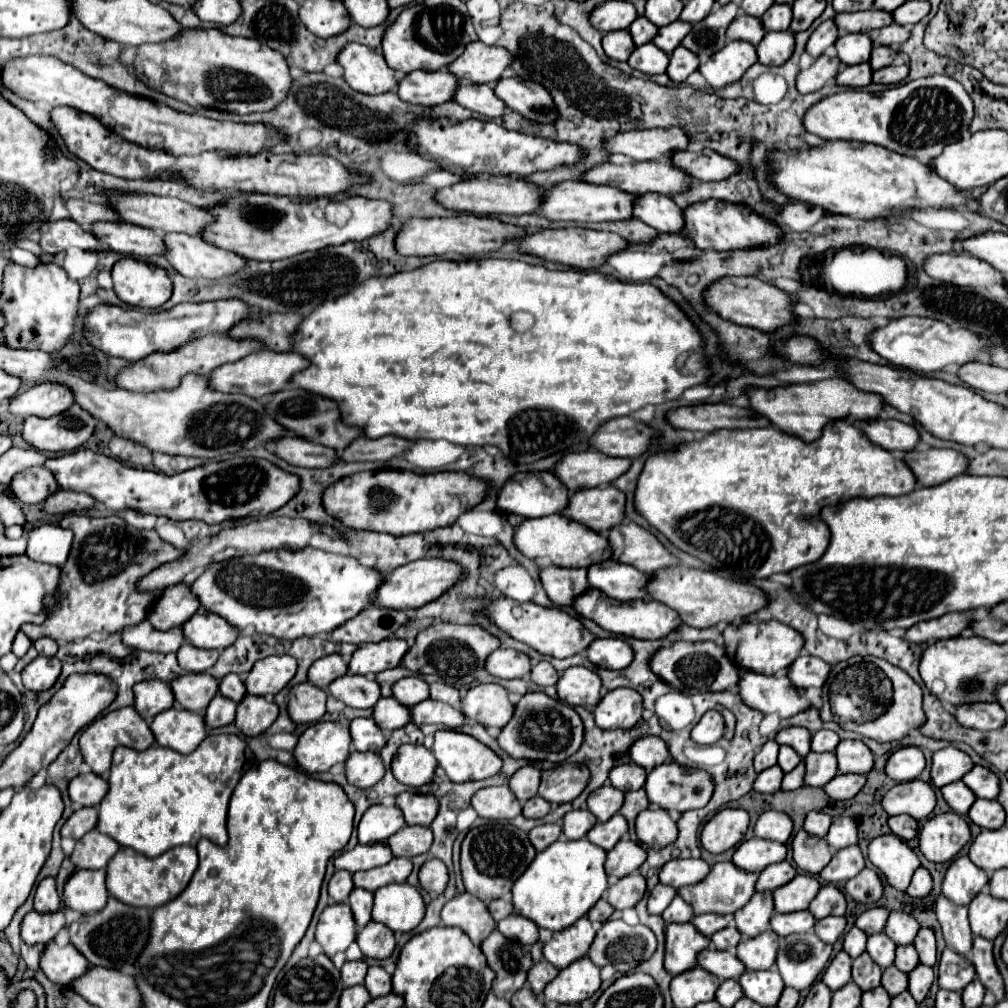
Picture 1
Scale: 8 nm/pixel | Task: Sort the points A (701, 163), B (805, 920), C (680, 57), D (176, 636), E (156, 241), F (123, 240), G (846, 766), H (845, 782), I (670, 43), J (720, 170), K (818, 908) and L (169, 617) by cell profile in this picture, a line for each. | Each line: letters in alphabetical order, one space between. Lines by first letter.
A J
B
C
D
E F
G
H
I
K
L

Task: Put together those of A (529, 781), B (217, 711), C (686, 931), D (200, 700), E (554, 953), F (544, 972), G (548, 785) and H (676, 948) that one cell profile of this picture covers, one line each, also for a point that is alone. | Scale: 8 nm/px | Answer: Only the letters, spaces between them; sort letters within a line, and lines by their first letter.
A
B
C H
D
E
F
G

